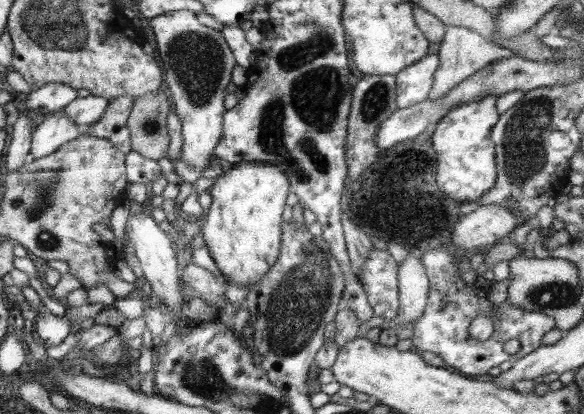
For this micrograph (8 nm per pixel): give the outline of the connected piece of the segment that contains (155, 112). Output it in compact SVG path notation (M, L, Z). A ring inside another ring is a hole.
M156 90L145 96L136 98L128 117L130 128L132 151L142 154L148 159L159 160L168 156L171 134L167 128L168 114L173 110L173 103L166 91Z

